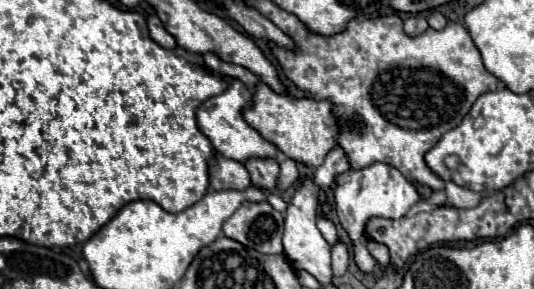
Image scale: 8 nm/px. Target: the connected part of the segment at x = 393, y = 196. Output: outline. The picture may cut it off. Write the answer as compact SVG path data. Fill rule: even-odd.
M374 162L360 170L346 170L344 174L336 176L336 184L332 192L334 192L334 206L336 206L338 220L354 242L356 264L362 272L370 272L376 266L376 260L366 250L366 240L362 238L366 222L374 216L392 218L392 220L402 218L420 200L420 196L412 182L408 182L394 166L388 166L382 162Z

